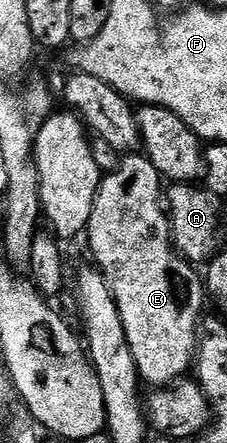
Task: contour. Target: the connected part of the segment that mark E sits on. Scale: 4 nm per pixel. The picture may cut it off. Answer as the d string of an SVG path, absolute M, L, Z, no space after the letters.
M134 152L126 154L120 159L120 166L114 171L106 173L101 180L101 186L95 196L95 204L91 208L91 220L87 227L87 239L89 238L89 250L93 253L96 269L101 271L105 277L107 288L119 308L119 320L123 320L123 332L127 336L127 344L131 348L131 356L135 356L135 368L142 383L150 382L150 387L160 388L169 385L170 382L176 382L178 378L184 378L190 373L191 367L195 362L197 344L199 341L199 323L202 321L203 313L201 309L207 303L207 286L196 274L194 267L186 262L180 254L173 248L173 234L169 231L169 216L166 203L163 201L163 179L161 173L151 164L151 160L146 158L144 153Z

